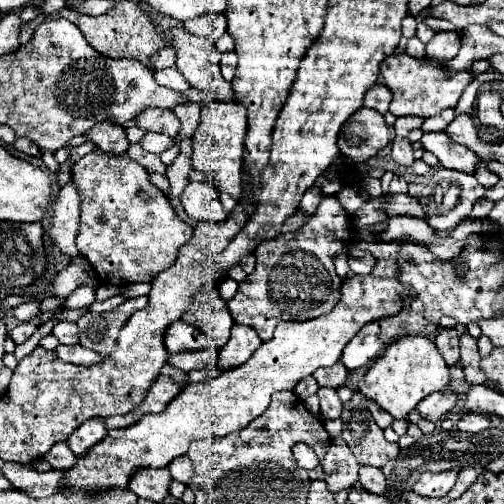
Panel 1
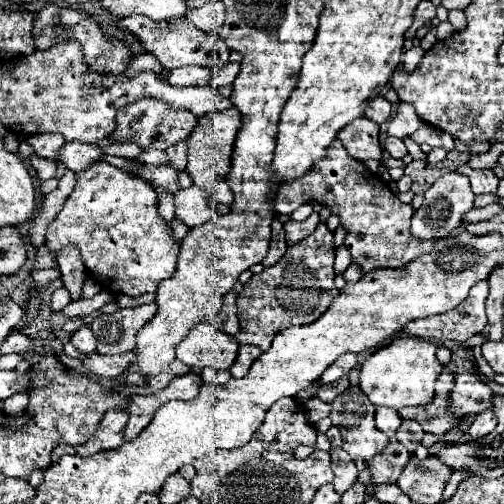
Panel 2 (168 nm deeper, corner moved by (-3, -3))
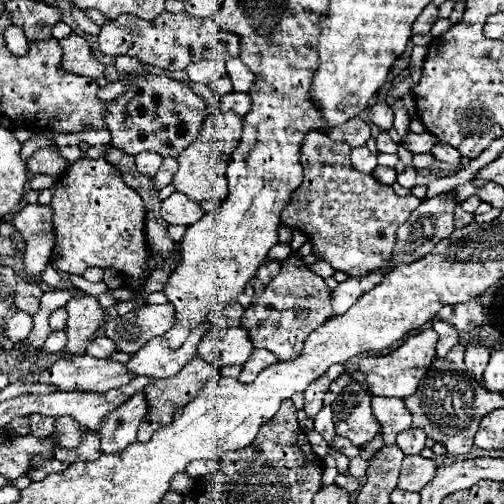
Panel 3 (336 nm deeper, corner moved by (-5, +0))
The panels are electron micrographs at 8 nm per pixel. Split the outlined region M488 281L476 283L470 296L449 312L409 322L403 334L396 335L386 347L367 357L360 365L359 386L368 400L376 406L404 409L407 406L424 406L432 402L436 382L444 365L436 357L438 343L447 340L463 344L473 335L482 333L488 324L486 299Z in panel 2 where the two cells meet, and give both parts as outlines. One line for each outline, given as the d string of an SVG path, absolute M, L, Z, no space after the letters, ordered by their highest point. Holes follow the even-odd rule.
M488 281L476 283L470 289L470 296L449 312L409 322L403 335L408 334L432 342L447 340L463 344L473 335L482 333L488 324L486 299L489 294Z
M396 335L386 347L367 357L360 365L359 386L368 400L376 406L404 409L432 402L436 382L444 365L436 357L438 343L414 336Z

